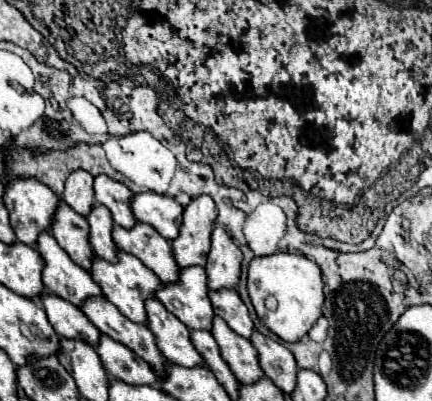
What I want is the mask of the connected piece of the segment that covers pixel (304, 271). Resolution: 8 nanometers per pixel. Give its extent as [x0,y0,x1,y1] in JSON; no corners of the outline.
[247,252,325,342]

